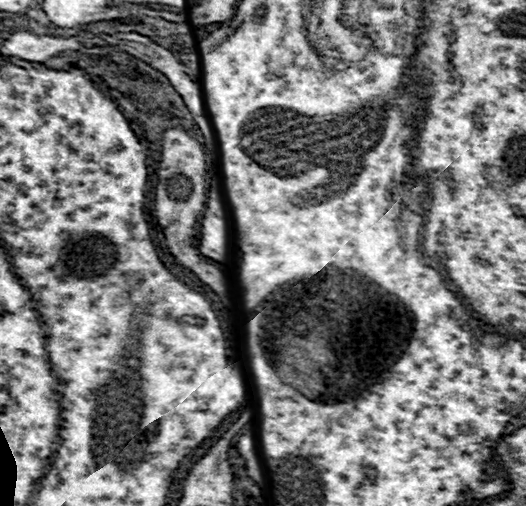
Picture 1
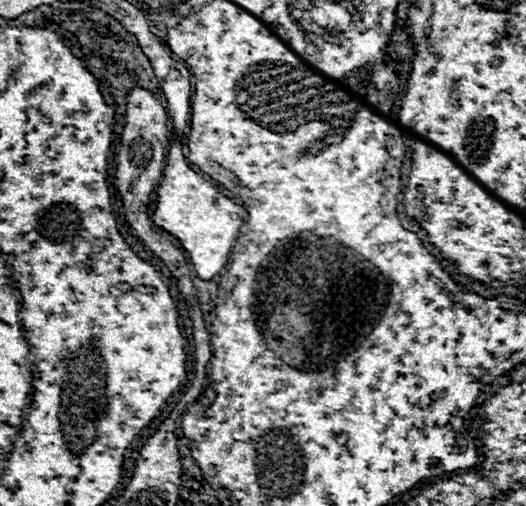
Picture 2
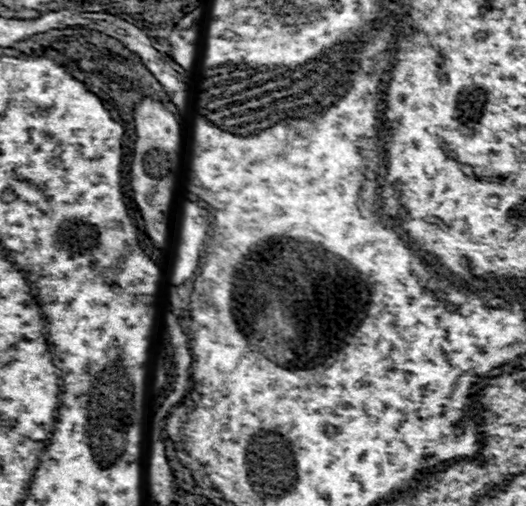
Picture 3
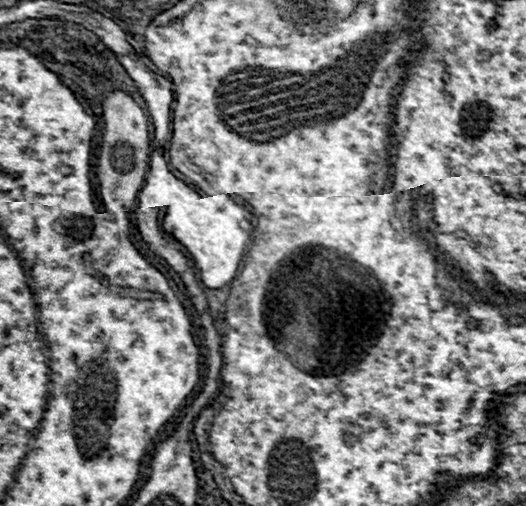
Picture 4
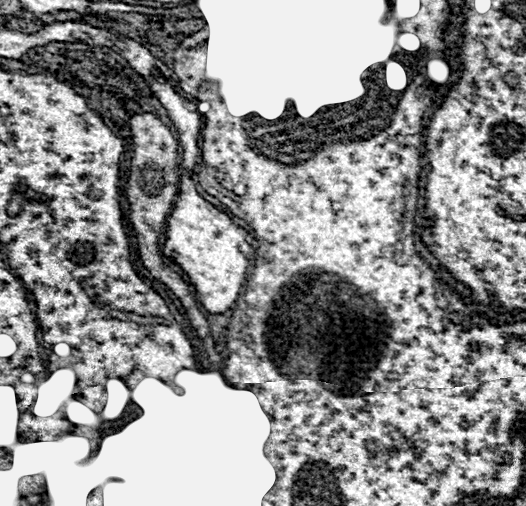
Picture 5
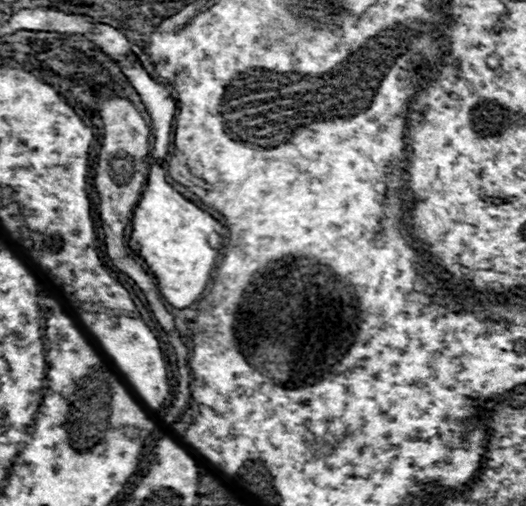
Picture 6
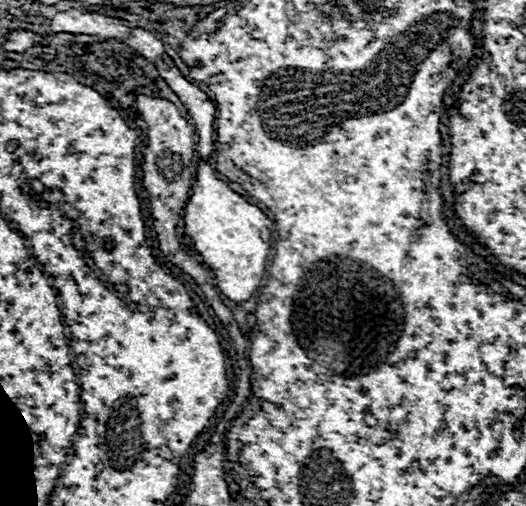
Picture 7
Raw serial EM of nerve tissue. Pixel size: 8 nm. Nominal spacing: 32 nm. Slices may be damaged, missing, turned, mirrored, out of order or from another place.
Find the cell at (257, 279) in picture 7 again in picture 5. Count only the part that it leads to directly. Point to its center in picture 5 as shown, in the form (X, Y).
(202, 240)

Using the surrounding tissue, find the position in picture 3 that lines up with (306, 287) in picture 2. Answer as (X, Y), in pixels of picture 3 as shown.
(288, 288)

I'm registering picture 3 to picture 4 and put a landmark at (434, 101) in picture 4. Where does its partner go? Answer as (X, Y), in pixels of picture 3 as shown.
(428, 86)

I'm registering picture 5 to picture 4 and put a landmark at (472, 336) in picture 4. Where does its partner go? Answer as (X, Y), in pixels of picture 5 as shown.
(474, 358)

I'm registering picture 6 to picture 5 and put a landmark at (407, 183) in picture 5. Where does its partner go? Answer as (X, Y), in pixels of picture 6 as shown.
(388, 165)

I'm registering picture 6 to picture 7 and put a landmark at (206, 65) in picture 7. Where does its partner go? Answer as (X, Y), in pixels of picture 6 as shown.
(171, 62)

